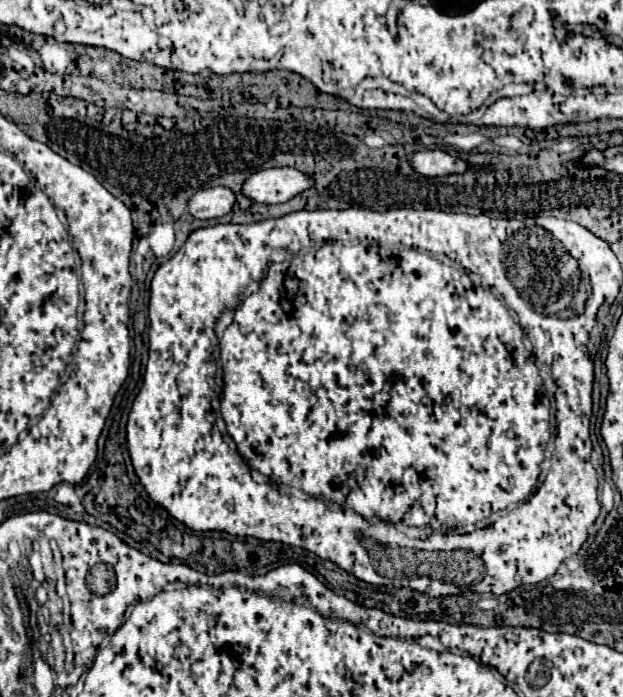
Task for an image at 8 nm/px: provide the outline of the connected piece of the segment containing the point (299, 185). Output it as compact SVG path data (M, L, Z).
M267 168L245 180L243 194L261 204L281 204L311 186L313 178L297 168Z

